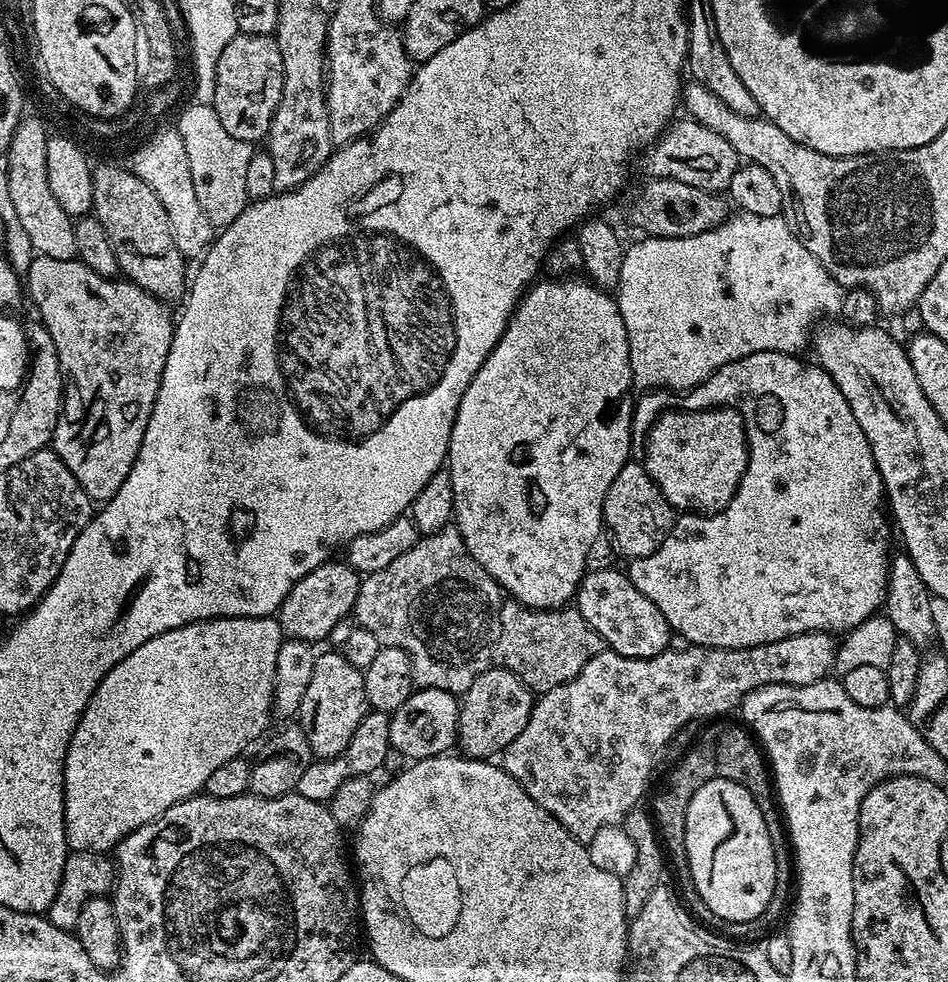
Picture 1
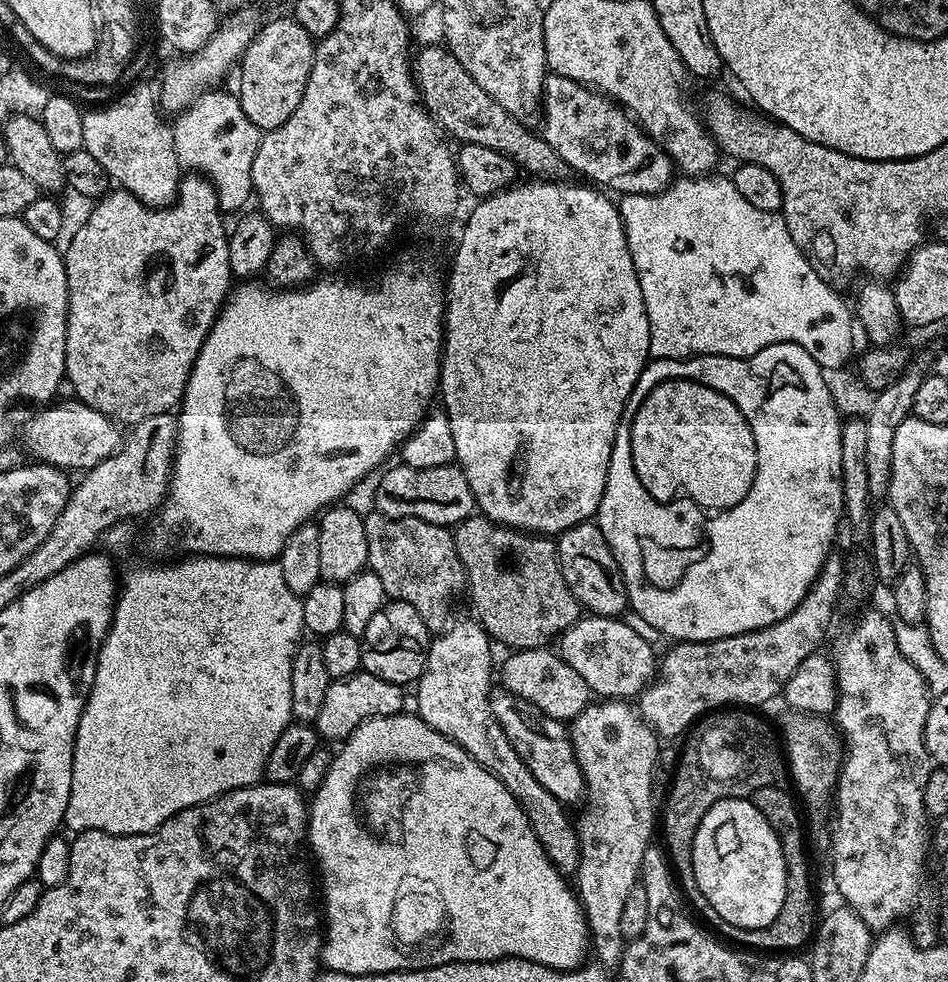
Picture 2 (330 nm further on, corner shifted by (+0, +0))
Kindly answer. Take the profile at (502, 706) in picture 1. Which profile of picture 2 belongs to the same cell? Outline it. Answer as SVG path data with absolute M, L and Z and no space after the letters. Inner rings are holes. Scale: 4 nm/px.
M551 647L543 648L521 648L508 654L504 660L504 665L498 668L499 683L508 692L512 692L518 698L533 704L544 716L549 716L561 722L571 722L590 703L590 693L586 682L582 682L581 676L574 671L569 664L560 657L559 651Z

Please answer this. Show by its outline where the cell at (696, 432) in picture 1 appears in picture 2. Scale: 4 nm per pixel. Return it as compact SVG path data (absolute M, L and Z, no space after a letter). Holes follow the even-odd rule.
M663 380L661 384L654 386L654 390L650 390L650 394L646 394L642 406L638 406L638 410L632 419L630 459L632 459L632 464L630 464L631 471L638 474L638 482L642 482L642 486L646 486L646 490L655 500L666 505L671 505L673 503L672 500L693 500L700 508L712 508L711 510L733 508L738 506L738 502L742 502L742 498L746 498L756 473L754 434L750 430L742 410L738 410L738 406L734 406L734 402L730 402L730 398L726 398L726 394L722 394L718 390L710 390L710 386L700 384L697 380Z

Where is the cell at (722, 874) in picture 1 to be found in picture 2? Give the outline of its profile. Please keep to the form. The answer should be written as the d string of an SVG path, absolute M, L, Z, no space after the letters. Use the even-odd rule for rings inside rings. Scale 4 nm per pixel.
M751 799L719 800L706 810L694 835L692 865L695 891L706 898L723 923L765 928L778 918L788 889L788 864L778 834Z

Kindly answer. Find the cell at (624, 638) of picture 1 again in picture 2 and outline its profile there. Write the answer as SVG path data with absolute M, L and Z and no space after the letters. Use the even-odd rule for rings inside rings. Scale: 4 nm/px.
M585 522L559 533L556 553L560 559L562 578L566 578L566 586L570 586L581 609L594 616L617 618L623 617L629 611L628 591L622 578L622 570L602 534L599 523Z

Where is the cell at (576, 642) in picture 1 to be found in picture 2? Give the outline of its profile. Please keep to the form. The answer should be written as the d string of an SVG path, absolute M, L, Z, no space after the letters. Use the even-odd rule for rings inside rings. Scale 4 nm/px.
M473 514L455 525L454 535L456 553L464 564L466 592L467 595L472 595L472 604L476 607L475 619L497 645L505 644L508 650L543 648L551 645L580 619L580 603L574 598L570 586L566 586L566 578L562 578L555 539L495 524L483 514Z

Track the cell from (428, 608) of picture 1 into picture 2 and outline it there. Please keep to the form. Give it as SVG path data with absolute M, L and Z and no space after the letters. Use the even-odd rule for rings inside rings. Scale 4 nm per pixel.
M375 510L369 511L364 516L364 525L366 526L366 550L368 551L368 568L374 574L378 574L378 578L382 581L384 587L385 597L401 600L410 606L414 606L414 610L418 610L418 614L422 618L422 622L428 627L429 633L439 634L449 627L450 619L448 620L448 611L452 608L452 599L455 598L459 592L463 593L466 588L466 577L464 575L464 564L458 558L456 553L456 537L451 527L443 524L431 524L422 518L398 518L391 520L388 516L383 516L382 513Z

